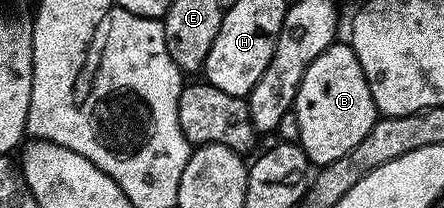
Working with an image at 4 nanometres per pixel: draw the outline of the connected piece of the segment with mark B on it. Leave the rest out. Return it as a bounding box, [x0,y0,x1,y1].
[294,44,378,168]

